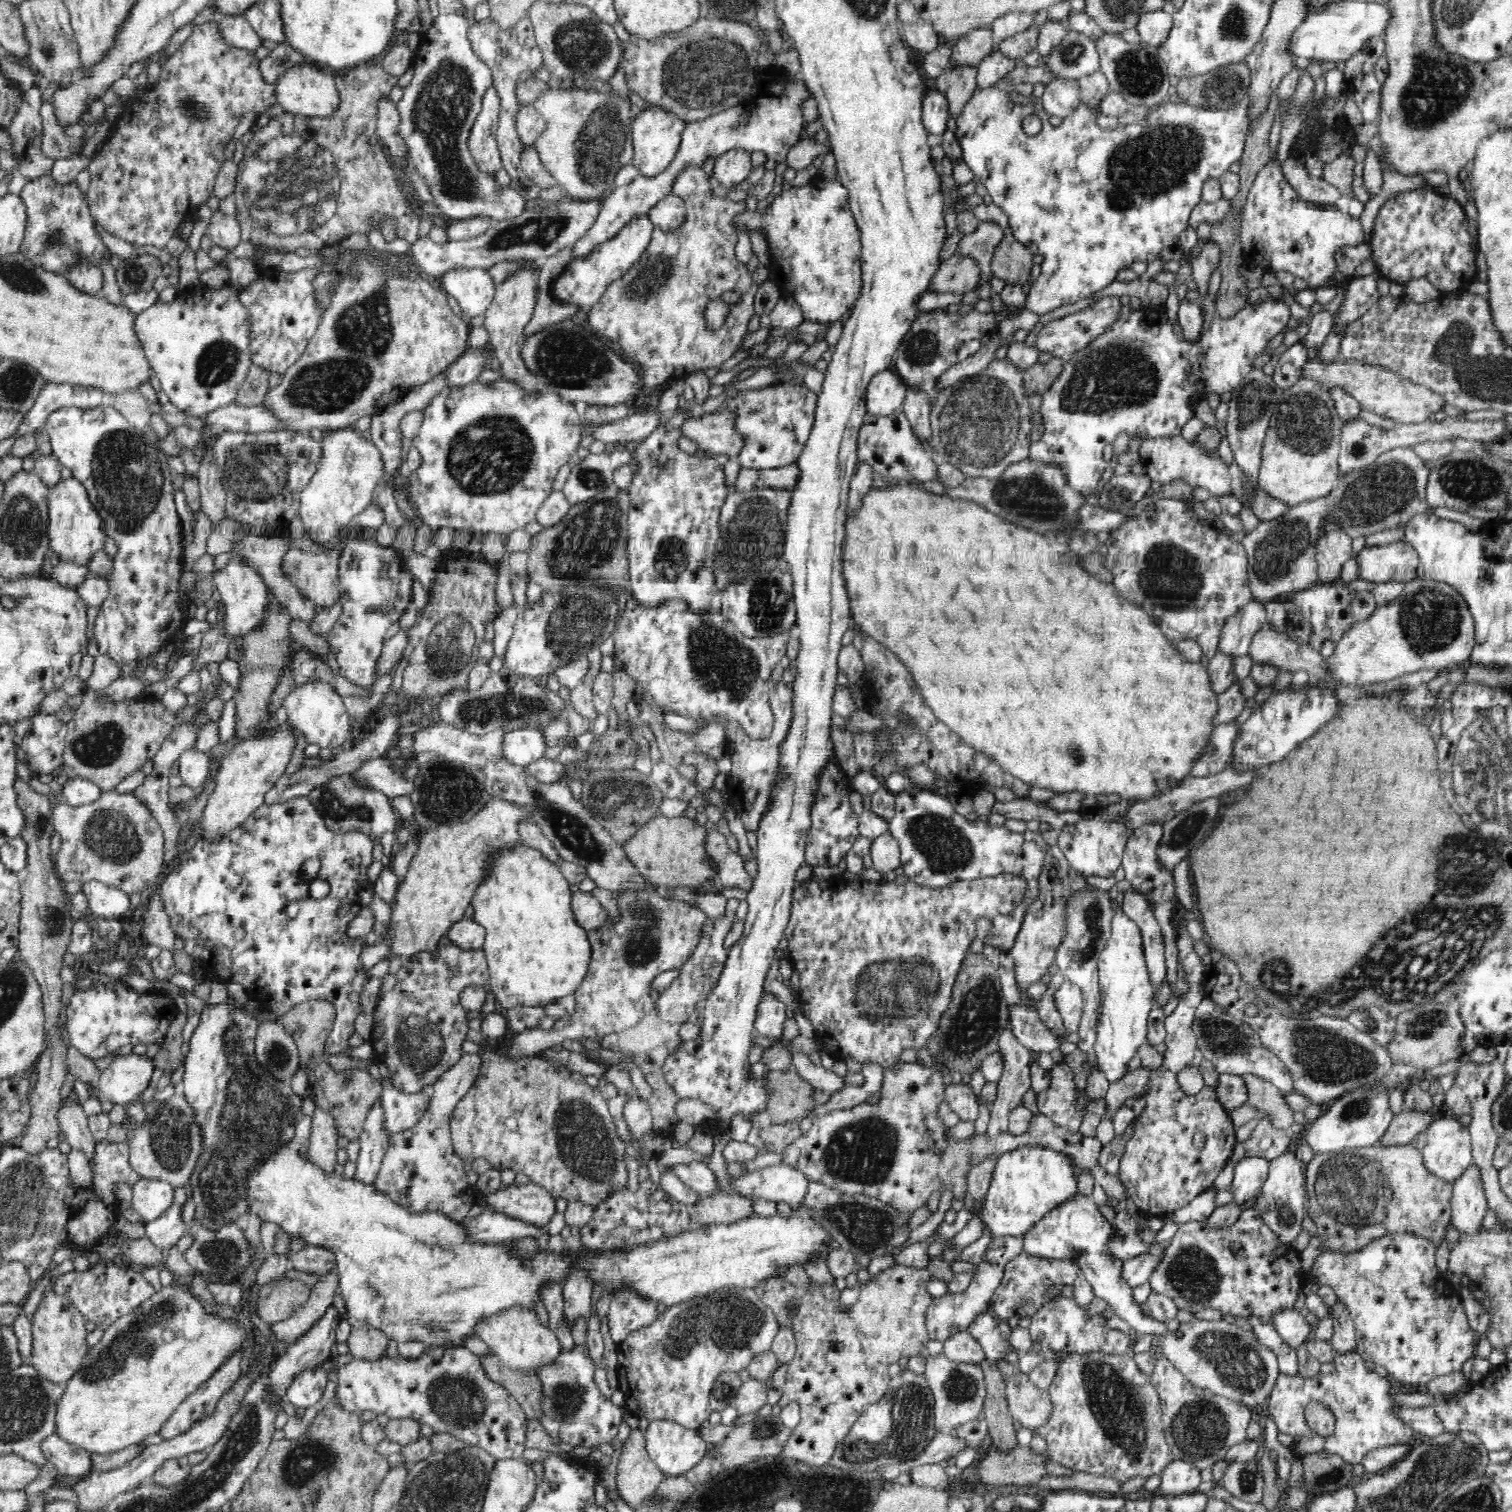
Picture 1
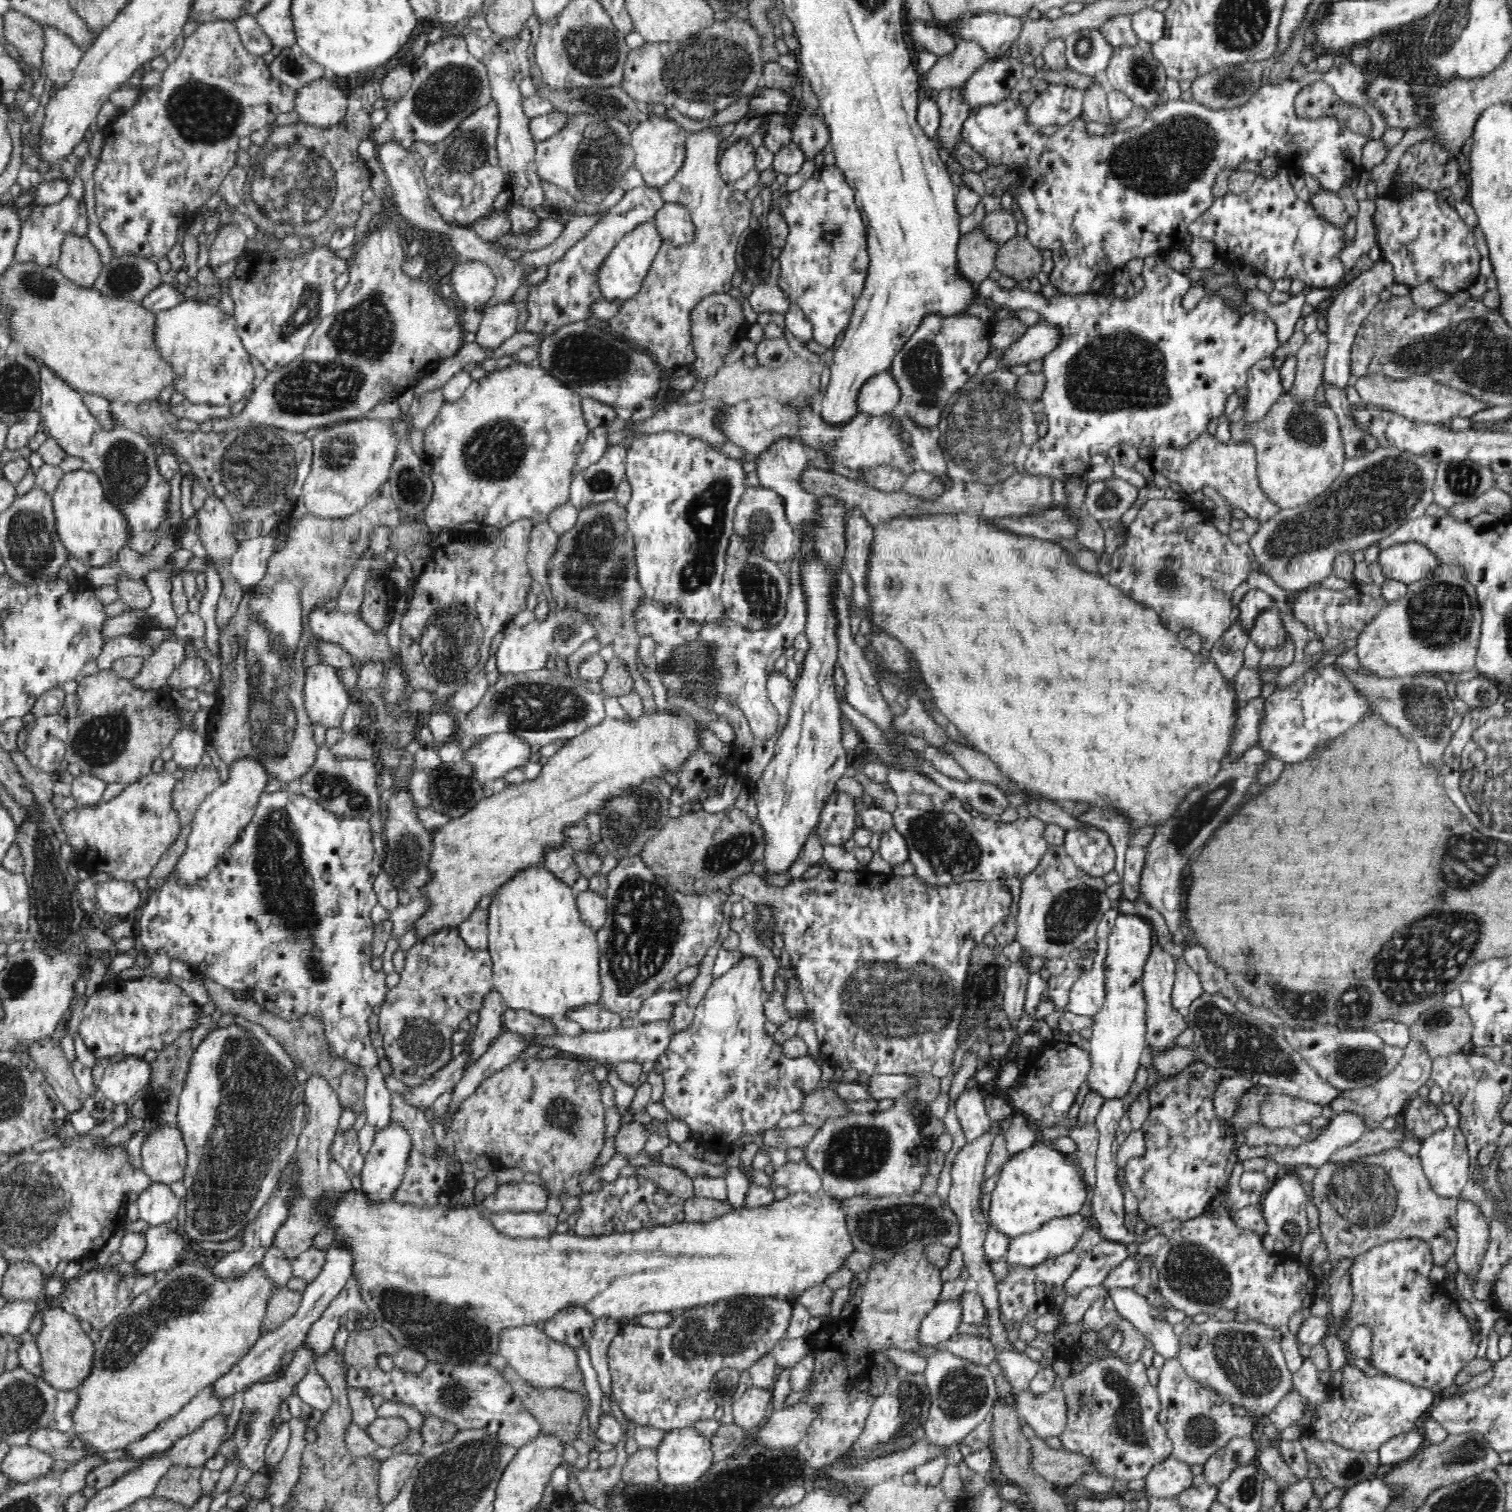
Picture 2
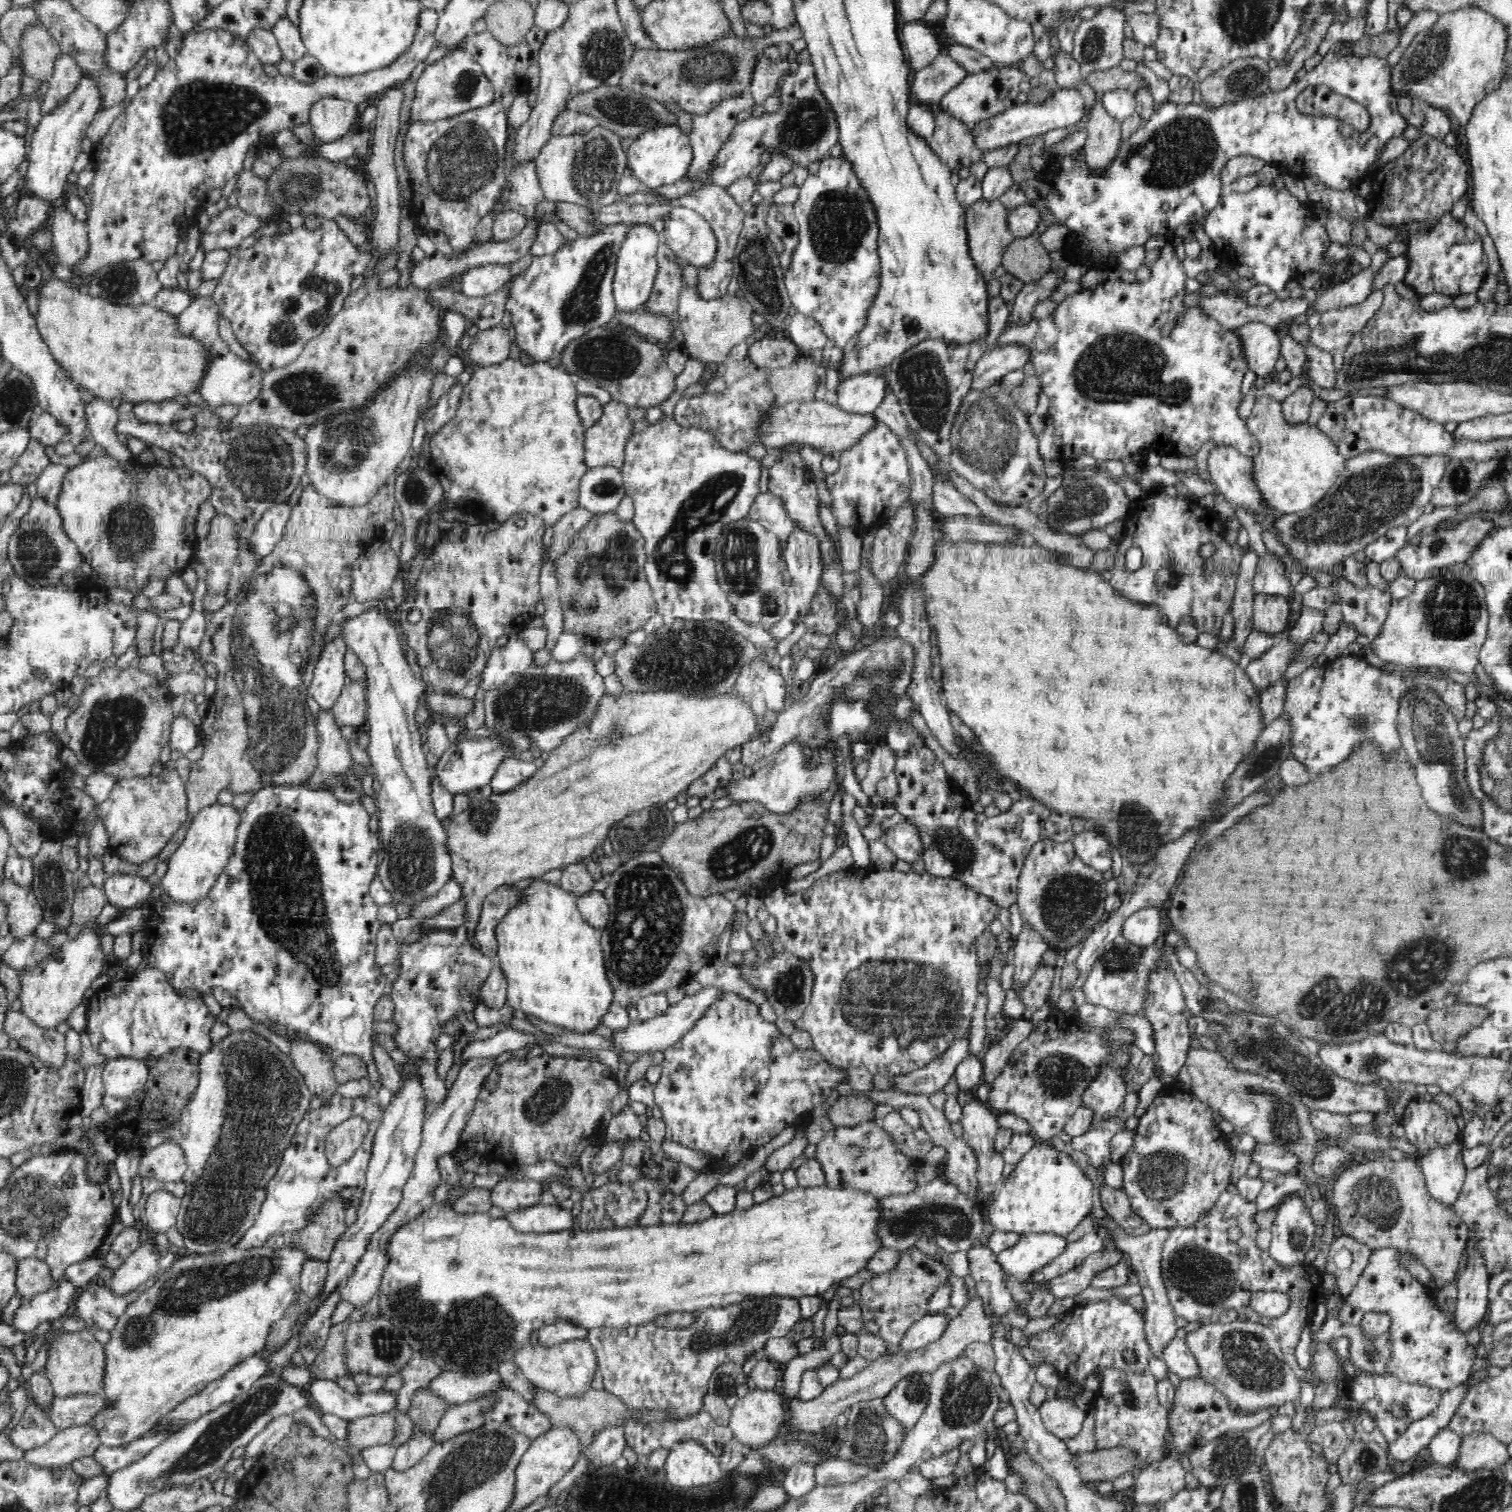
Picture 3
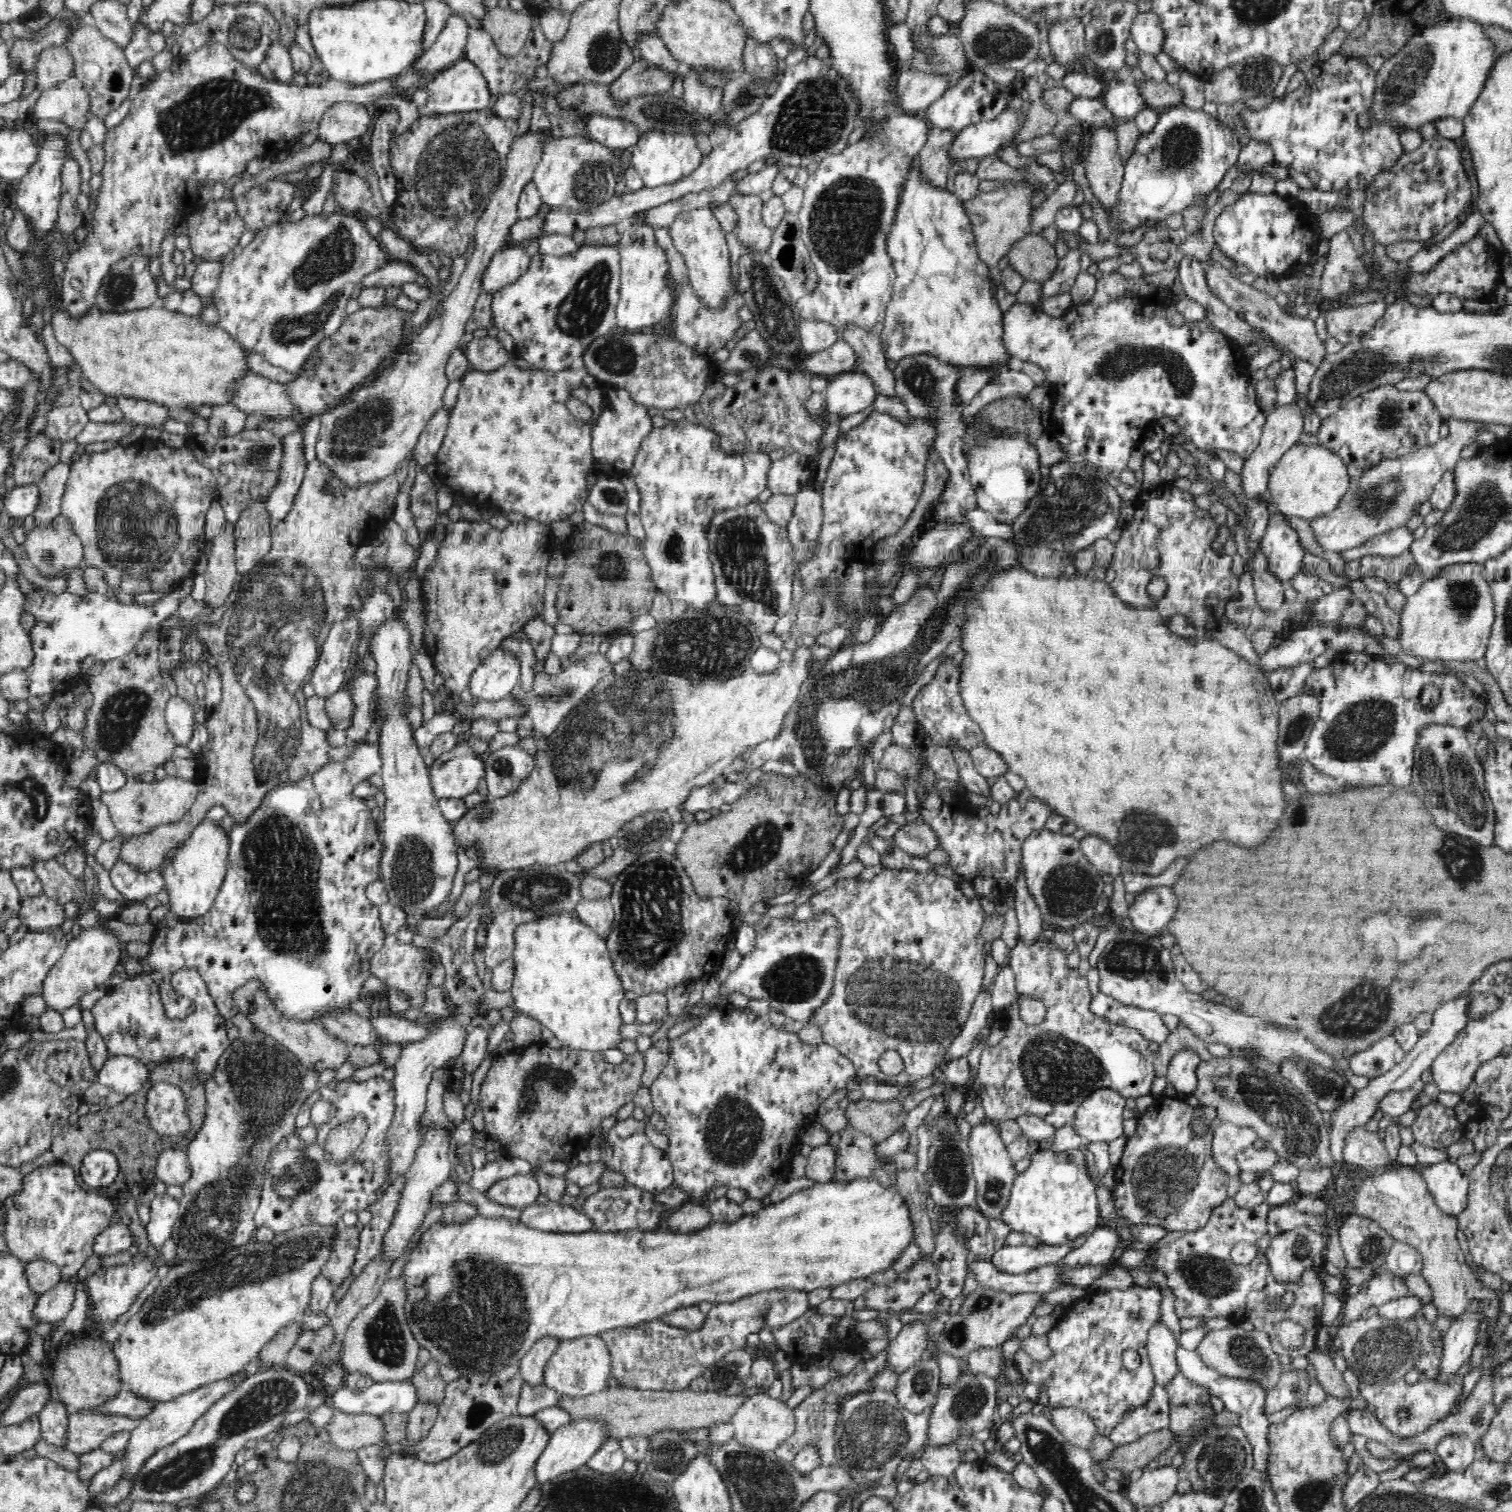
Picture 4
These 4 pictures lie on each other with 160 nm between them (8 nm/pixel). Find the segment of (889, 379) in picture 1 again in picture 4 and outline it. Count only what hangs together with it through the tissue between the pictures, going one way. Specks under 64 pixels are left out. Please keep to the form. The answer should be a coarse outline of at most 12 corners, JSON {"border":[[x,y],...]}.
{"border":[[865,373],[828,379],[825,413],[842,420],[872,406]]}

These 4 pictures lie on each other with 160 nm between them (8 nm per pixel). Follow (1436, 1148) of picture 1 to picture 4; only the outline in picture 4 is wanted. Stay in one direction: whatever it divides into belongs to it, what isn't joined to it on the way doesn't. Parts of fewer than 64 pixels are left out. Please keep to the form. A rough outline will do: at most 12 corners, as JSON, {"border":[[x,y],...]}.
{"border":[[1456,1163],[1420,1173],[1444,1214],[1468,1208],[1469,1182]]}

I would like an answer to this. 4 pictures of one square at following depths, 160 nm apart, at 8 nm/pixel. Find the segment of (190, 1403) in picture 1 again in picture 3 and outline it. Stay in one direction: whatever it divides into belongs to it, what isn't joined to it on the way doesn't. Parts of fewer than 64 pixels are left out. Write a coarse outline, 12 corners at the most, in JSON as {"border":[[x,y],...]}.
{"border":[[165,1434],[119,1447],[101,1444],[92,1458],[110,1476],[146,1456]]}

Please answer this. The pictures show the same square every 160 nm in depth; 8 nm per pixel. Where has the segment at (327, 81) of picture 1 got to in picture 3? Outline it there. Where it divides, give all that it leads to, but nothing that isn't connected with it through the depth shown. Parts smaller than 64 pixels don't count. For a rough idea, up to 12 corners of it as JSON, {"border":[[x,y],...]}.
{"border":[[334,98],[314,102],[310,124],[328,144],[360,122],[356,103]]}

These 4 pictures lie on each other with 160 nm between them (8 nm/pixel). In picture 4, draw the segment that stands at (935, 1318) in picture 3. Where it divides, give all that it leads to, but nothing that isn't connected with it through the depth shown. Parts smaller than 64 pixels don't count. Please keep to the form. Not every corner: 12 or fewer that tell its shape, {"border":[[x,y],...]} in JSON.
{"border":[[925,1323],[904,1325],[885,1368],[900,1376],[927,1354]]}

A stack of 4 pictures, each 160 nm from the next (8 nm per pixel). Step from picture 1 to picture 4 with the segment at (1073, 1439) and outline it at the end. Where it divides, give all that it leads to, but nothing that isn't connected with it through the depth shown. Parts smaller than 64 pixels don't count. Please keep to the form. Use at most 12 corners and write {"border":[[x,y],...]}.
{"border":[[1157,1385],[1153,1400],[1118,1424],[1116,1447],[1168,1427],[1171,1406]]}

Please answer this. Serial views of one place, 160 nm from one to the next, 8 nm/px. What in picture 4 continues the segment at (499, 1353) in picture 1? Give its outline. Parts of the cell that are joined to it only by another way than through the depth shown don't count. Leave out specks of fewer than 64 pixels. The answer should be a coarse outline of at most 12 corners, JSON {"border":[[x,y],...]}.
{"border":[[600,1335],[559,1341],[545,1386],[568,1397],[602,1392],[613,1358]]}

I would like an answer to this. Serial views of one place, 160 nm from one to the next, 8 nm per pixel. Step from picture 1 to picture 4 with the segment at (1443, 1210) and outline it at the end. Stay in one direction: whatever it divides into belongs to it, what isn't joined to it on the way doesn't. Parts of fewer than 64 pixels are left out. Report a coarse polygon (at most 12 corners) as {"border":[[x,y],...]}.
{"border":[[1420,1167],[1362,1176],[1355,1213],[1423,1256],[1437,1314],[1479,1314],[1488,1347],[1502,1289],[1474,1276],[1459,1223]]}

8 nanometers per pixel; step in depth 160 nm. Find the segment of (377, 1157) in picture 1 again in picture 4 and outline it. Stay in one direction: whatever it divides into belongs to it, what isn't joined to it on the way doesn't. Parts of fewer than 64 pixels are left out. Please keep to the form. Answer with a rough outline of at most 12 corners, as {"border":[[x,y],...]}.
{"border":[[378,744],[280,785],[229,834],[215,906],[156,924],[165,1015],[194,968],[230,1023],[348,1009],[385,941]]}

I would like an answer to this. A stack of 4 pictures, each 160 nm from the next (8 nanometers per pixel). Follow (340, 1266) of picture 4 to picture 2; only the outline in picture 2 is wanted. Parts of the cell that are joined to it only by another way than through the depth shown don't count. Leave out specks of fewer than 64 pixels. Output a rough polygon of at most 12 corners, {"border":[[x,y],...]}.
{"border":[[328,1079],[304,1082],[304,1174],[274,1238],[291,1260],[329,1227],[350,1177],[329,1153],[344,1109]]}

